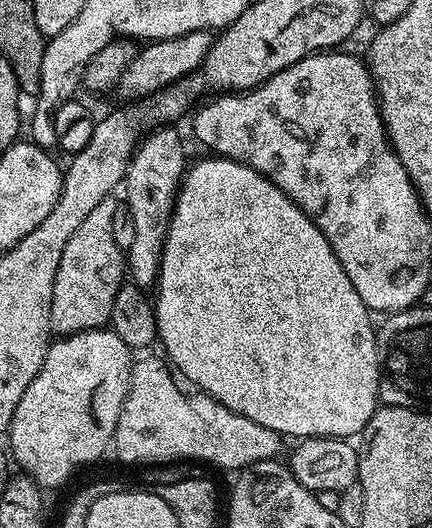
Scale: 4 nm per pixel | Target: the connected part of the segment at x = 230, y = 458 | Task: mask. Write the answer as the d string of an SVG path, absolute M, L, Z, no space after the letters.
M162 358L160 359L161 360L143 359L140 361L140 363L138 360L138 362L132 366L129 393L125 397L125 405L121 409L121 417L117 421L115 438L113 440L113 455L115 451L116 457L119 458L121 462L151 463L150 465L171 465L176 461L187 461L183 459L200 459L200 461L203 463L212 463L212 465L215 467L224 467L225 470L235 473L240 469L252 467L257 461L274 459L280 454L278 451L282 449L284 440L280 438L280 436L276 435L275 432L265 429L265 425L257 425L257 421L249 421L249 417L241 417L241 413L233 413L233 409L229 409L225 405L221 405L211 395L204 395L202 393L191 393L195 395L186 395L186 393L179 388L180 380L173 374L172 368L168 366L168 364L164 362Z

